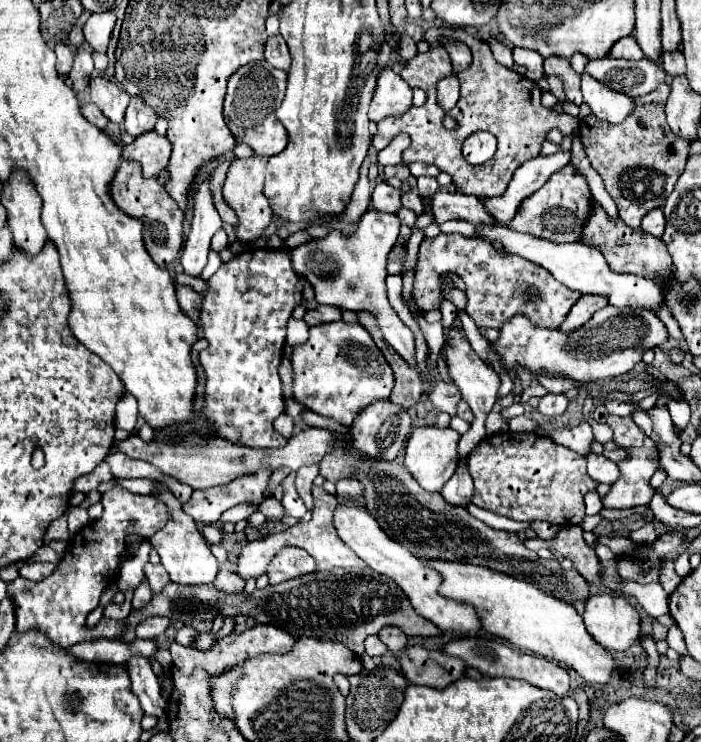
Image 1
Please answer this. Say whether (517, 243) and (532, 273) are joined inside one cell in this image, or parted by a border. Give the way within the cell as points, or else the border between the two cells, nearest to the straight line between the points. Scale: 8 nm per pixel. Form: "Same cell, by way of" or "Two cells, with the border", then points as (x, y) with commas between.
Two cells, with the border (501, 249), (503, 253), (521, 256), (526, 260), (530, 260), (530, 262), (535, 262), (547, 268), (548, 272), (551, 272), (558, 282), (569, 288)

